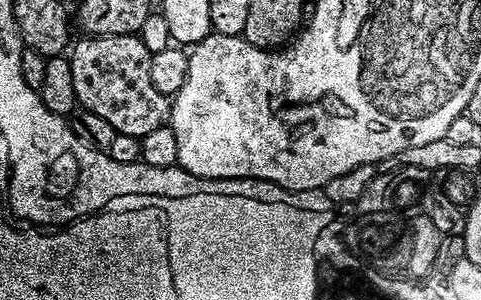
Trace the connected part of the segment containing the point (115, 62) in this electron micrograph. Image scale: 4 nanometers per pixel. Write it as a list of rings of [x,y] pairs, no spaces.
[[[106,34],[105,36],[79,37],[81,40],[70,48],[70,74],[74,74],[74,94],[77,105],[90,114],[98,114],[98,118],[106,118],[110,126],[118,132],[129,132],[132,136],[145,136],[150,130],[165,127],[166,117],[170,112],[169,97],[158,94],[154,90],[154,82],[150,82],[150,54],[146,46],[142,46],[139,35]]]

